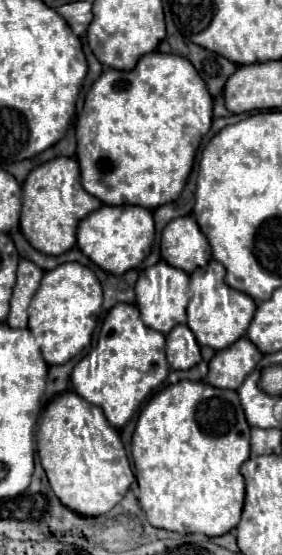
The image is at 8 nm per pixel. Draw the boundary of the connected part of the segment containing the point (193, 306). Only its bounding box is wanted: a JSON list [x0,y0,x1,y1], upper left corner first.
[187,259,256,351]

